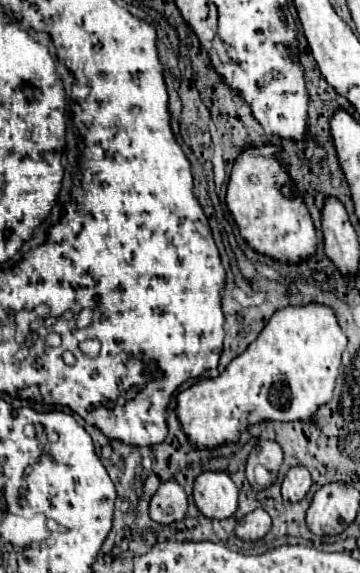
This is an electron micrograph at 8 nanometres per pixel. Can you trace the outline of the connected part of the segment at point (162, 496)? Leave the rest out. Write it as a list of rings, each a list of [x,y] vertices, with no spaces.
[[[176,481],[162,483],[158,493],[150,501],[150,517],[156,523],[164,525],[180,521],[186,515],[186,509],[188,509],[186,493]]]

